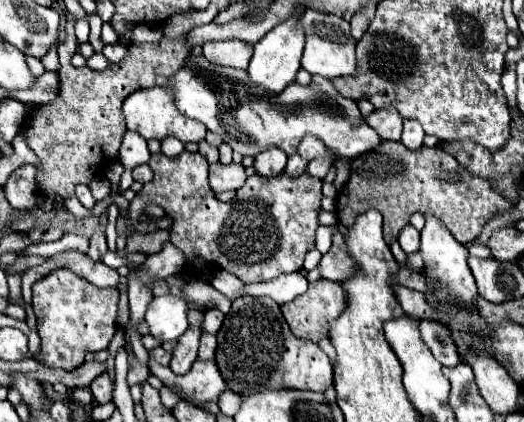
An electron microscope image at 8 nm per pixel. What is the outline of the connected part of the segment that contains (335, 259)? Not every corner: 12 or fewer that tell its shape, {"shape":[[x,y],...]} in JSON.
{"shape":[[339,231],[321,257],[321,277],[345,281],[355,271]]}

